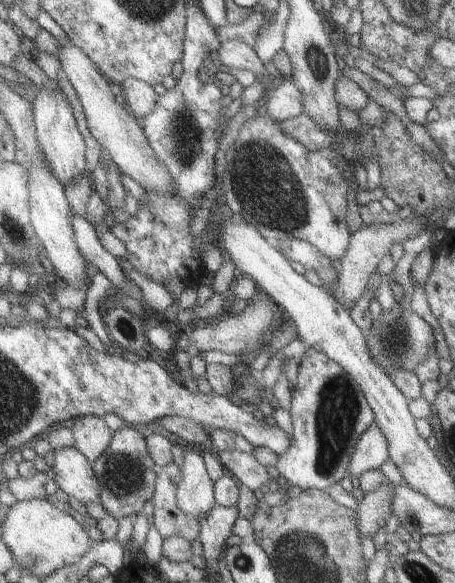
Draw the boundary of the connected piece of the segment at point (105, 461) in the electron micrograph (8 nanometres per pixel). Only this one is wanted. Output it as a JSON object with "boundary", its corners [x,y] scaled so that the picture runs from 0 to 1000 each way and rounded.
{"boundary":[[[277,731],[251,743],[233,774],[202,796],[204,813],[220,834],[213,863],[231,875],[233,885],[268,890],[286,882],[314,877],[338,842],[341,794],[332,789],[319,756],[290,731]]]}

